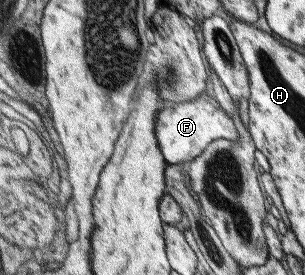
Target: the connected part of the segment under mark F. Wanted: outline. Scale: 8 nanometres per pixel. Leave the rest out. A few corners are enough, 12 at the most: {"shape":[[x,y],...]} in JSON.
{"shape":[[210,91],[164,108],[156,134],[170,165],[238,140]]}

